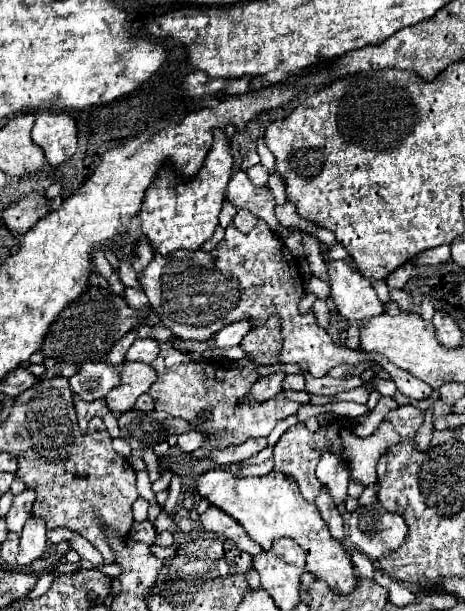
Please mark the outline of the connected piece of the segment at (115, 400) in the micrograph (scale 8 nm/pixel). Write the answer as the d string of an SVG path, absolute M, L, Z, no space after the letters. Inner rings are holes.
M125 362L125 366L121 366L121 386L113 388L105 400L113 412L123 414L135 406L135 400L145 394L155 380L157 372L149 364Z

